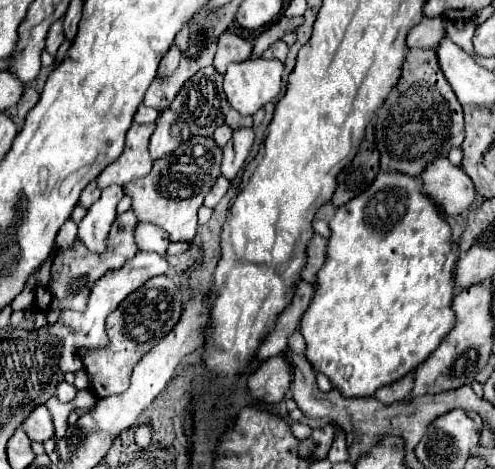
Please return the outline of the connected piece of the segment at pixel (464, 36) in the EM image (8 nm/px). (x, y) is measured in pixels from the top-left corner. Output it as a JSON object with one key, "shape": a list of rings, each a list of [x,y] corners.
{"shape":[[[449,21],[447,27],[445,27],[445,31],[447,31],[447,35],[449,35],[455,43],[459,43],[459,47],[463,47],[471,57],[475,57],[473,43],[471,43],[475,25],[471,25],[469,21]]]}

